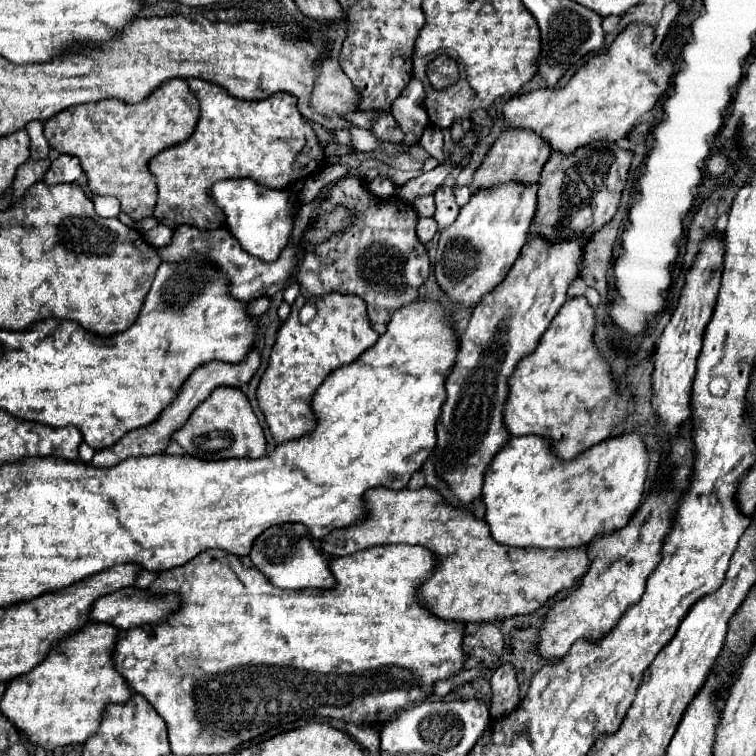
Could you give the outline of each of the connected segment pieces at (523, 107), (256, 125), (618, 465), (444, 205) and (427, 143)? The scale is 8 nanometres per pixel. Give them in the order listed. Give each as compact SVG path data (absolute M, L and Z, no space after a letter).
M628 25L612 43L612 47L602 53L596 55L588 61L588 65L580 67L574 77L568 81L566 87L562 89L538 89L534 93L520 93L516 97L512 97L504 109L504 123L506 127L514 127L514 129L530 129L534 133L540 133L540 137L550 145L550 149L554 153L560 155L572 155L572 151L576 151L578 147L592 143L592 141L618 141L622 139L638 121L638 117L642 117L644 113L648 113L656 101L662 97L662 93L668 89L668 81L670 75L674 71L674 53L664 59L658 61L654 57L654 51L650 51L654 41L654 31L648 25Z
M188 79L186 81L190 91L200 101L200 119L196 131L182 143L172 145L160 151L156 157L150 159L148 169L156 177L158 187L158 203L154 209L154 217L160 223L170 227L178 225L192 225L198 229L218 229L224 227L224 215L218 211L214 201L208 195L212 183L222 179L238 179L250 177L262 187L270 189L286 189L290 183L298 181L300 177L312 177L324 163L322 147L312 131L312 127L302 119L296 99L290 93L276 93L262 101L244 101L228 95L222 87L202 81L202 79Z
M628 433L606 439L572 461L562 461L552 455L546 439L538 435L510 437L508 443L494 455L484 473L482 501L486 505L484 521L490 525L496 543L510 547L538 547L538 549L572 549L584 547L600 535L622 529L638 507L648 475L648 455L642 435Z
M440 187L434 193L434 201L436 201L434 221L438 223L438 229L442 231L442 229L450 227L458 217L458 205L454 201L454 191L450 187Z
M427 126L423 131L419 144L428 154L436 158L439 164L445 161L446 157L443 152L444 135L440 128L436 126Z

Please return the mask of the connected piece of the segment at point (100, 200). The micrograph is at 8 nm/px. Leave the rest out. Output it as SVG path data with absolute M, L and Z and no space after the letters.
M94 195L92 197L92 203L94 203L94 209L100 217L118 217L120 213L120 203L114 199L114 197L98 197Z

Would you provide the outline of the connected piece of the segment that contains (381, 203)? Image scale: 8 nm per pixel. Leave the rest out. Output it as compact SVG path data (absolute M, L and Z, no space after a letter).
M350 173L328 187L326 199L318 207L334 207L334 203L342 203L342 207L358 211L358 223L354 223L354 227L346 227L342 235L326 239L326 243L306 247L296 269L296 283L306 299L326 295L330 291L362 297L368 305L368 321L372 329L382 335L392 313L402 305L412 303L418 297L420 285L430 275L426 247L416 237L418 215L406 199L378 199L376 195L370 195L370 191L366 191L366 181L356 173Z

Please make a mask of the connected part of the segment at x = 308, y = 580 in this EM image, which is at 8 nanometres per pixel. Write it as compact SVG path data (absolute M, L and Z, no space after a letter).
M286 523L266 529L256 541L250 551L252 565L280 589L330 589L334 587L334 577L328 567L328 559L318 551L314 539L310 537L308 529L298 523Z

